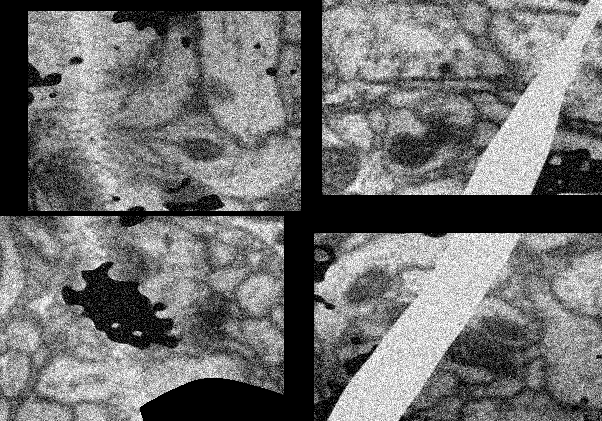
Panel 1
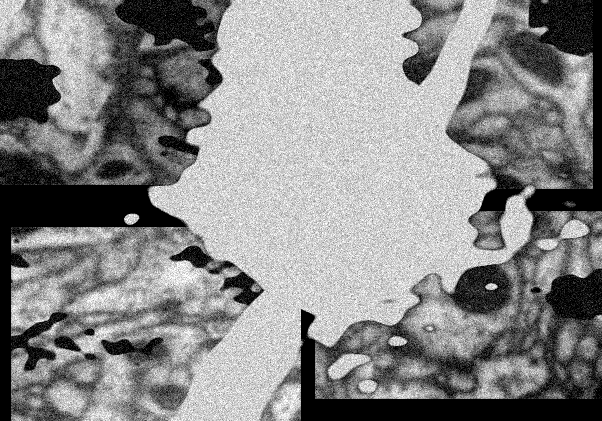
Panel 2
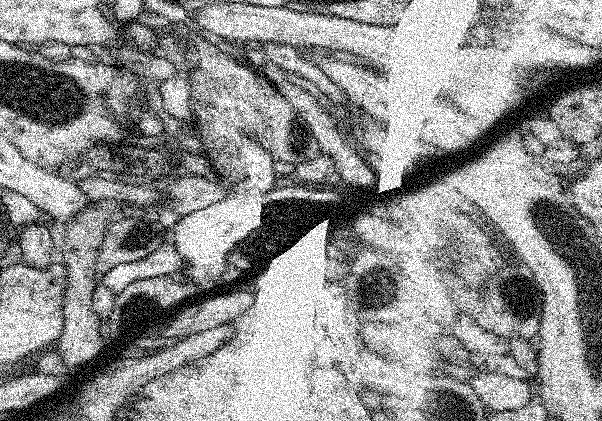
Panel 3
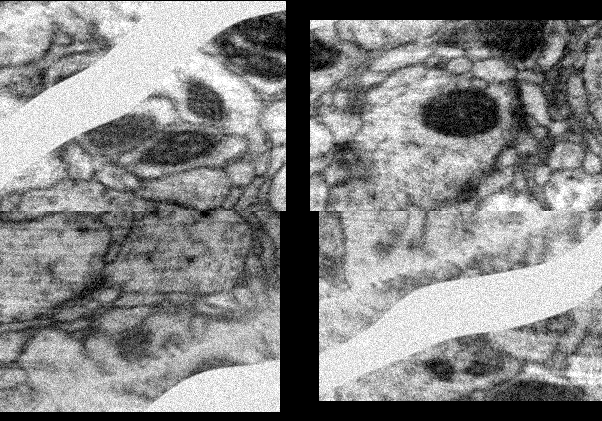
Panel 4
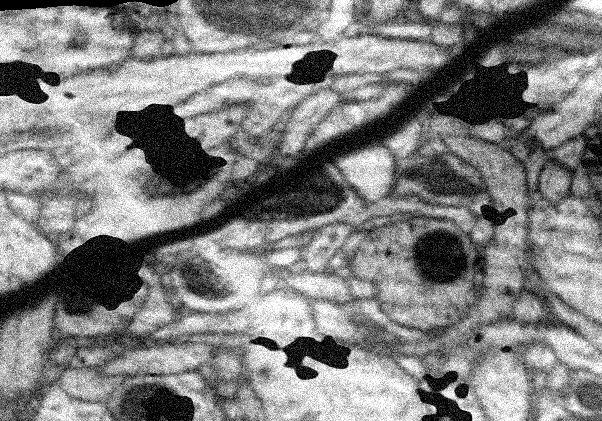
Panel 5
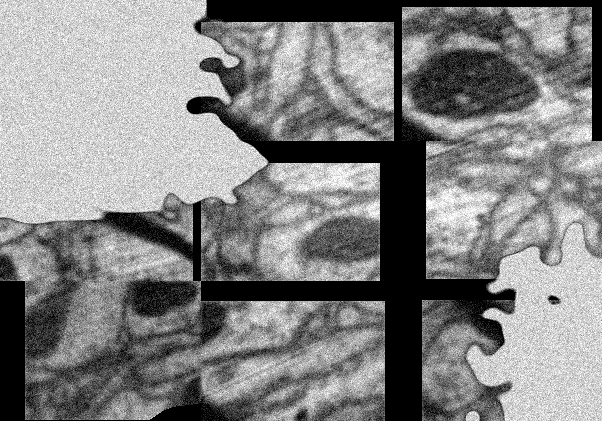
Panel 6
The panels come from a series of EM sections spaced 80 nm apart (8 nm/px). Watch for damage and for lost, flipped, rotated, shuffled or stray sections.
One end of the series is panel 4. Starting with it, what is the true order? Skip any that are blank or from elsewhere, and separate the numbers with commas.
4, 1, 2, 6, 5, 3

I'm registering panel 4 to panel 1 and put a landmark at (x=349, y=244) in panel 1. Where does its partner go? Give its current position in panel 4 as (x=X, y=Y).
(x=233, y=67)

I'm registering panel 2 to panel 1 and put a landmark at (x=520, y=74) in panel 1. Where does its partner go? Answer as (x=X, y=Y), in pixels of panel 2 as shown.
(x=78, y=307)

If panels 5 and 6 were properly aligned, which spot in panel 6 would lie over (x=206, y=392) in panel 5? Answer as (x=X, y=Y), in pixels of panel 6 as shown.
(x=39, y=261)

